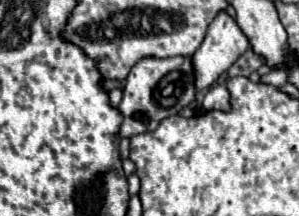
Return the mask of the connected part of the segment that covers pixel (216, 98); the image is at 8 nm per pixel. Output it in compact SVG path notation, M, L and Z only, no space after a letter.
M214 86L208 90L206 94L206 106L210 108L220 108L220 110L228 110L230 108L230 94L224 86Z

